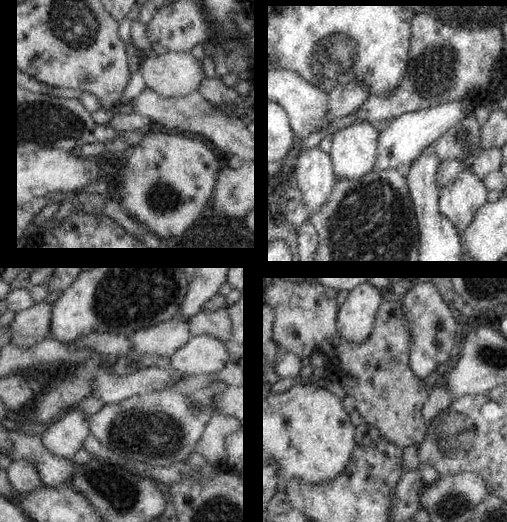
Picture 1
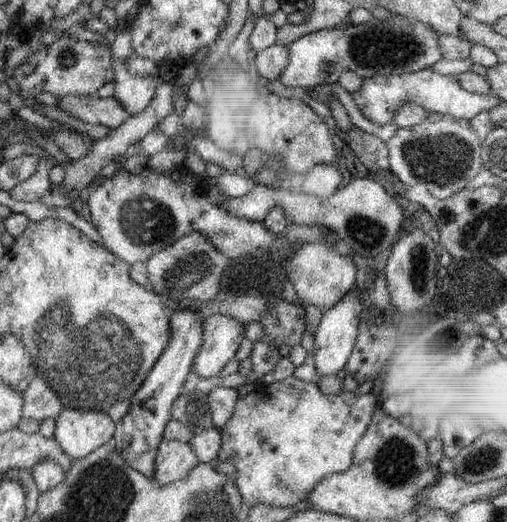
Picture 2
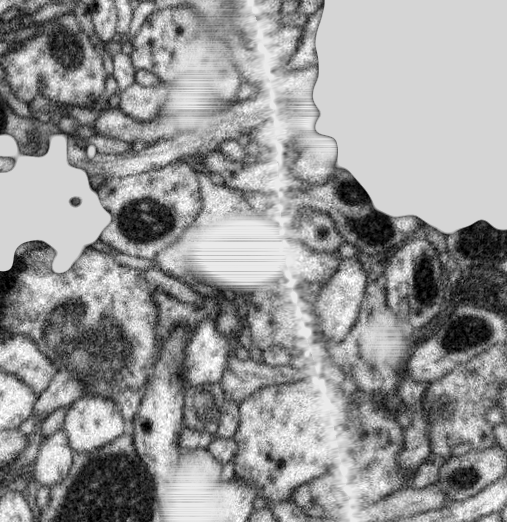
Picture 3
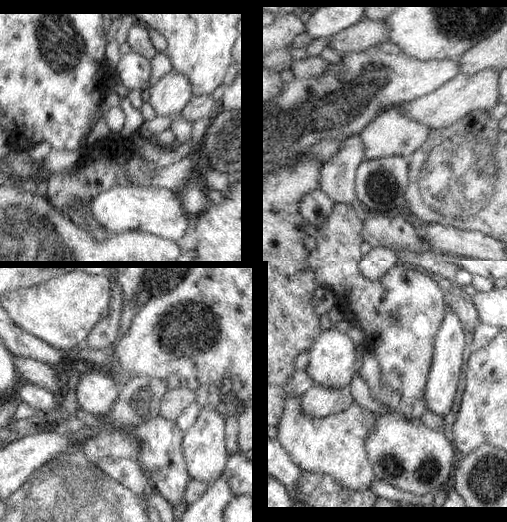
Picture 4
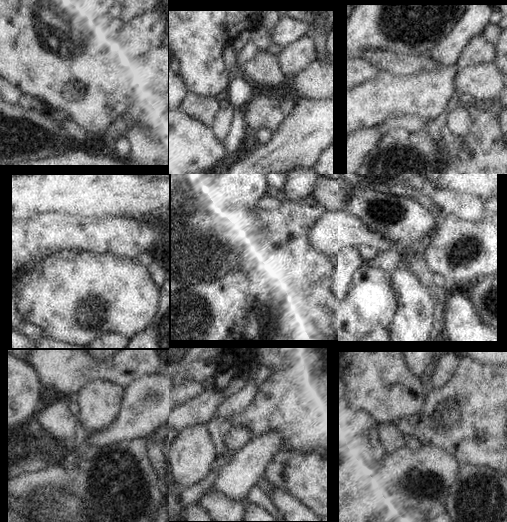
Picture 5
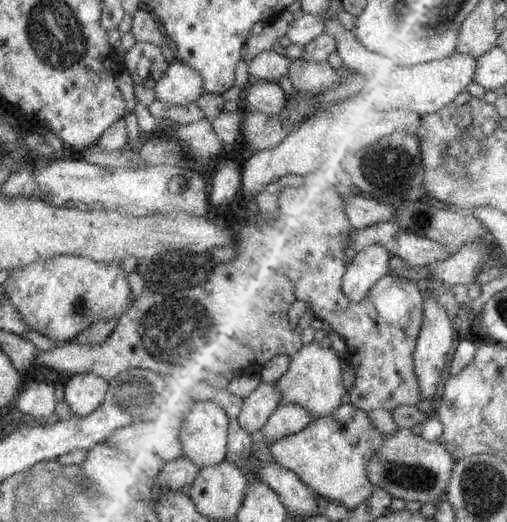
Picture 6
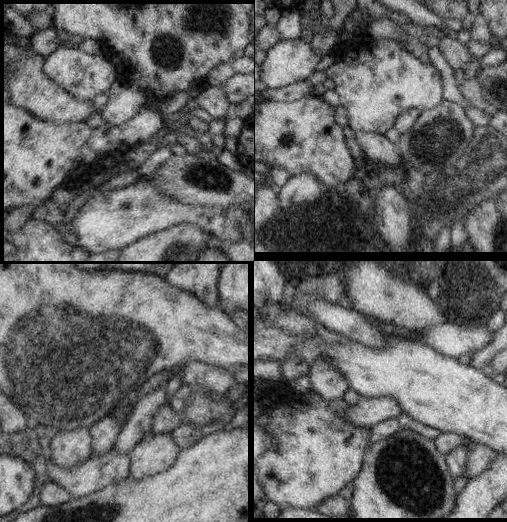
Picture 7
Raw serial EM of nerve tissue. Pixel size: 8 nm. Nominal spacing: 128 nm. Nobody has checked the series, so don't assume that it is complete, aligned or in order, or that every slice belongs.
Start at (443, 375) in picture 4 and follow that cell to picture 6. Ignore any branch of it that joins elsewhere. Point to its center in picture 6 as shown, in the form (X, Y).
(430, 352)

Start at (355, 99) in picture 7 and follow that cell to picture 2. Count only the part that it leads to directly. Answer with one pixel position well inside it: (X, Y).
(439, 93)

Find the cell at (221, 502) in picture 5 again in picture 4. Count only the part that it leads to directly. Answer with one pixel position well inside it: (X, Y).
(205, 518)

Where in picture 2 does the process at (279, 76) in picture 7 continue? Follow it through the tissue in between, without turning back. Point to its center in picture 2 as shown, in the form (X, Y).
(399, 47)

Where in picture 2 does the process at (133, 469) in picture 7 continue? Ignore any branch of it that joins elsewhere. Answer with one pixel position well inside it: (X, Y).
(173, 462)

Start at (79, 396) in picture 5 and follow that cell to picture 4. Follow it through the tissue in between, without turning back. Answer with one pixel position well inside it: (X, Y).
(96, 392)

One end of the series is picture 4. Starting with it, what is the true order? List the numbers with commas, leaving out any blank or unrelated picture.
4, 6, 5, 1, 3, 2, 7

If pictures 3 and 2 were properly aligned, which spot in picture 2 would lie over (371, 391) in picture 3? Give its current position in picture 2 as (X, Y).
(375, 398)

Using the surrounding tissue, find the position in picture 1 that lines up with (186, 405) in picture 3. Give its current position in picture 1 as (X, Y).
(446, 140)

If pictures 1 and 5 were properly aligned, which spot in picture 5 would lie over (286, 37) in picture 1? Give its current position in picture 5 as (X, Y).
(35, 300)

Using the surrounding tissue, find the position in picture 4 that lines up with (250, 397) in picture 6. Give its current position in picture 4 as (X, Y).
(246, 416)

